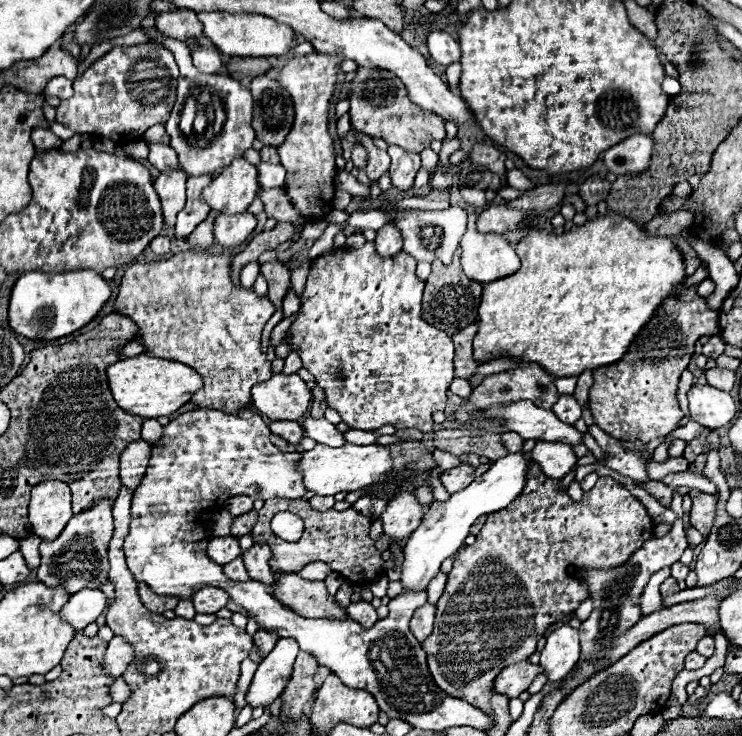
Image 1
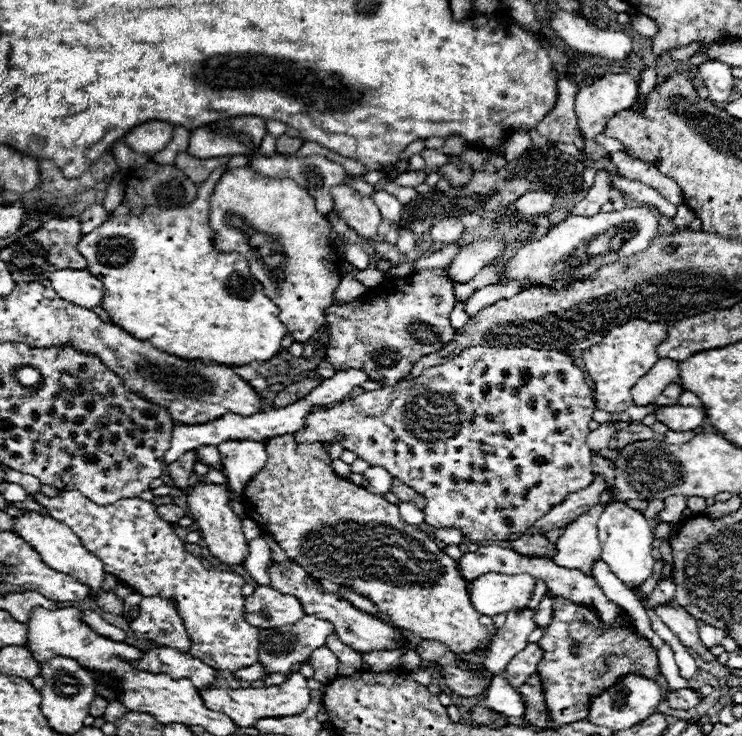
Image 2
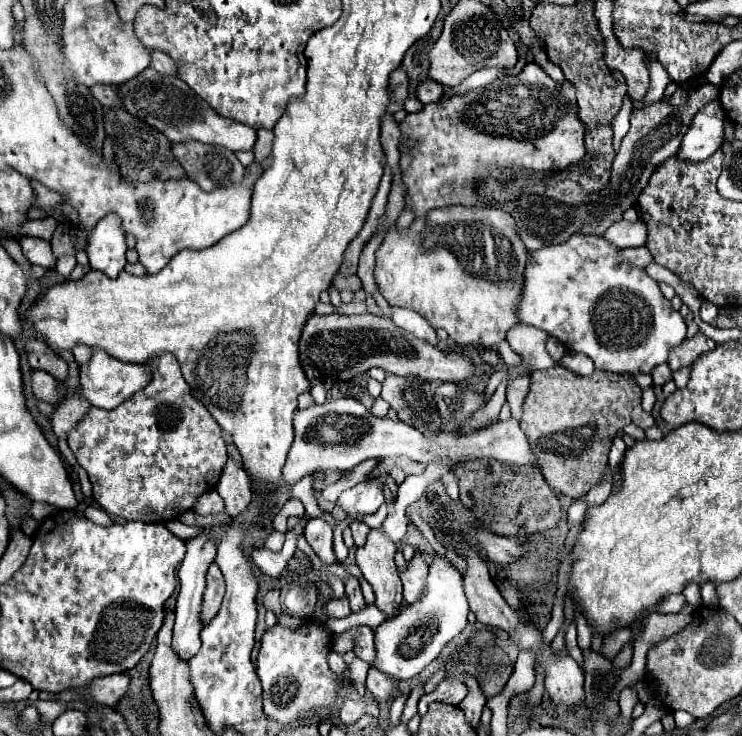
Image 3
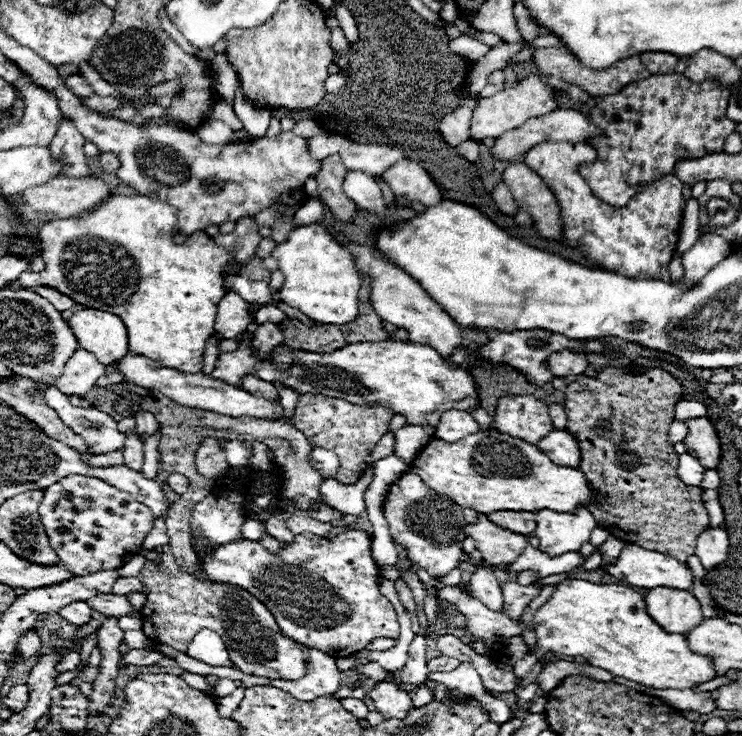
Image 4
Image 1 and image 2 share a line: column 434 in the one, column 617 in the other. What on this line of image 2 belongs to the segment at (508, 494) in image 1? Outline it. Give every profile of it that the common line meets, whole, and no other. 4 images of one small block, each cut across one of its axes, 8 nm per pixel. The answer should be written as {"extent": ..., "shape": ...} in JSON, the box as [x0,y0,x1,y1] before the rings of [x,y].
{"extent":[598,502,654,584],"shape":[[[610,502],[598,518],[598,538],[602,544],[602,560],[610,566],[610,570],[626,584],[642,584],[654,568],[652,558],[652,522],[646,520],[636,508],[630,508],[626,502]]]}

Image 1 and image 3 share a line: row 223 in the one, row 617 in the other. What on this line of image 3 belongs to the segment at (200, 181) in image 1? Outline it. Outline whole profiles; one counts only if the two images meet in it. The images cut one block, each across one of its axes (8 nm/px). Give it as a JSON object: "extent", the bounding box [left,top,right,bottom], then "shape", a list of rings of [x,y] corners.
{"extent":[172,528,216,660],"shape":[[[202,528],[202,532],[196,538],[190,538],[186,542],[186,556],[180,564],[178,570],[178,578],[180,578],[180,592],[176,598],[176,624],[174,624],[174,638],[172,638],[172,646],[174,650],[180,654],[180,658],[190,660],[198,648],[200,648],[200,632],[204,628],[200,612],[202,612],[202,596],[206,590],[206,570],[208,566],[214,562],[216,556],[216,536],[212,534],[210,528]]]}

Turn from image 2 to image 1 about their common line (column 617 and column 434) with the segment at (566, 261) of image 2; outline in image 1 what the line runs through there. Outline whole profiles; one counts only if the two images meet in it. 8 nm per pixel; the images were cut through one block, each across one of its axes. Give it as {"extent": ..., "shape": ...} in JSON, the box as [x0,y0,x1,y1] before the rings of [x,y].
{"extent":[394,206,466,264],"shape":[[[450,206],[446,210],[398,210],[394,224],[402,232],[402,250],[406,254],[414,256],[418,262],[440,260],[444,264],[450,264],[454,252],[458,250],[458,242],[466,232],[466,210],[458,206]]]}

